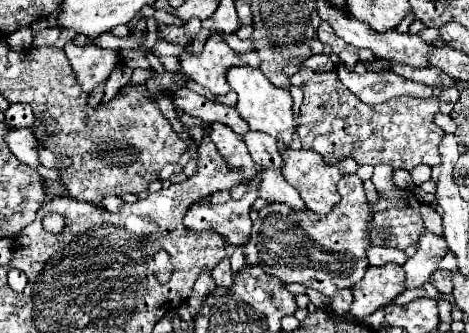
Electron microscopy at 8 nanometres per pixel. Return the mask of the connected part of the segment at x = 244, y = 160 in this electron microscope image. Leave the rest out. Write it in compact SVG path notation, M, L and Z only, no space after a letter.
M212 124L210 140L216 144L216 148L218 148L220 156L224 158L224 162L228 164L228 168L244 172L242 178L246 182L250 182L250 180L256 178L256 174L258 174L260 168L252 162L244 140L240 136L236 136L232 132L232 128L228 128L224 124Z

